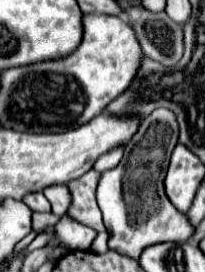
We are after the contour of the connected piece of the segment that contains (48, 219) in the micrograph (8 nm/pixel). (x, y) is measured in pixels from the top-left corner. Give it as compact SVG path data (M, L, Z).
M33 213L33 217L31 217L31 227L35 233L43 233L43 229L47 229L55 223L57 223L57 215L53 215L53 213Z

